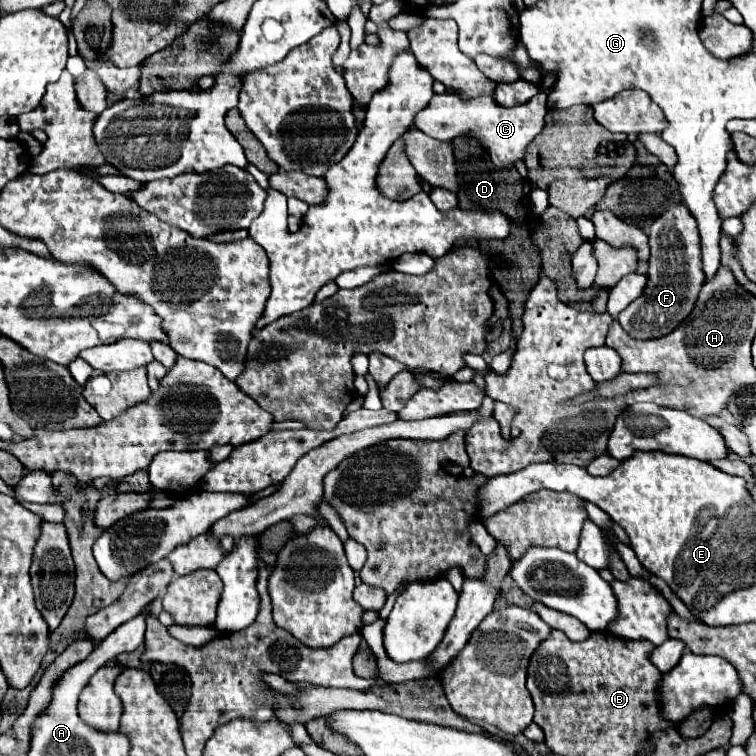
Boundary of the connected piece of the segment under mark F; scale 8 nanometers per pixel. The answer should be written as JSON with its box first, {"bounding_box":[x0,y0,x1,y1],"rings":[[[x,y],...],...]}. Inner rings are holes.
{"bounding_box":[618,204,704,340],"rings":[[[684,204],[668,206],[650,226],[650,268],[646,292],[620,312],[618,322],[636,340],[662,338],[670,334],[694,308],[694,300],[704,284],[700,262],[700,236],[696,220]]]}

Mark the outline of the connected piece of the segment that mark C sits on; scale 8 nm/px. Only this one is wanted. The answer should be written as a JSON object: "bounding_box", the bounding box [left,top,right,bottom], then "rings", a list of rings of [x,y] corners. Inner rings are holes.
{"bounding_box":[414,92,546,168],"rings":[[[452,92],[444,94],[434,94],[432,100],[424,110],[418,112],[414,118],[414,126],[422,130],[424,134],[438,138],[438,140],[452,140],[462,134],[472,134],[476,136],[484,148],[488,148],[492,162],[496,168],[506,168],[508,164],[514,164],[516,160],[524,158],[524,150],[528,142],[542,130],[544,126],[544,116],[546,116],[546,96],[534,96],[526,104],[512,106],[512,108],[500,108],[496,100],[490,96],[484,98],[472,98],[472,100],[462,100]]]}

